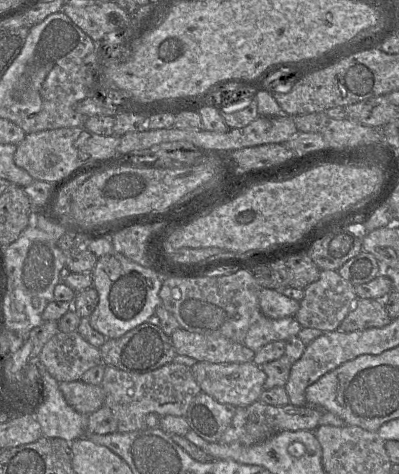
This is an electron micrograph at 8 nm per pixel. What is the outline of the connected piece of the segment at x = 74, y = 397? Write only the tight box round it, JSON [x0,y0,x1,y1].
[59,381,105,415]

